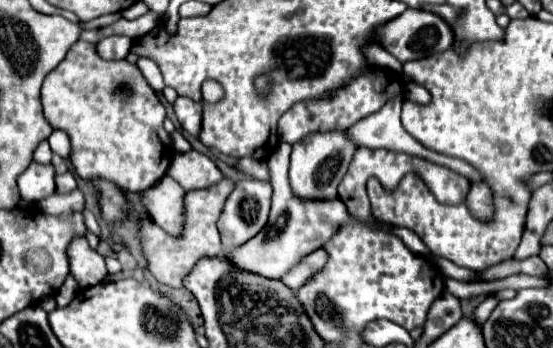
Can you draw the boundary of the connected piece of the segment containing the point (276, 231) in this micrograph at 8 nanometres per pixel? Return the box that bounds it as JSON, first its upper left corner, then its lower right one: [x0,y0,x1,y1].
[230,142,350,280]

